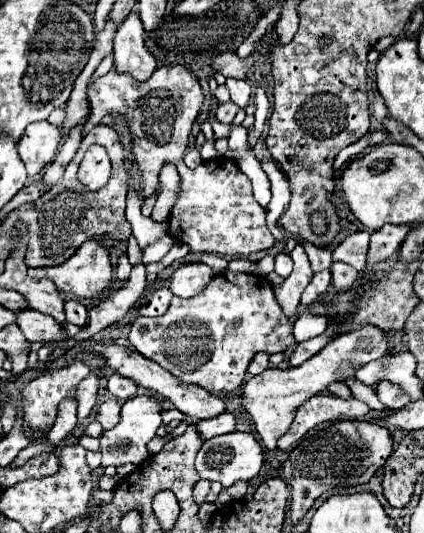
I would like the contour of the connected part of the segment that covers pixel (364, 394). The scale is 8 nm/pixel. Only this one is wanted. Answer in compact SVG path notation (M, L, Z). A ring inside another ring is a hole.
M349 377L344 381L348 385L349 389L352 391L353 396L365 402L370 406L372 410L377 411L388 411L390 410L384 404L382 404L377 395L375 394L372 387L364 385L362 382L358 381L356 377Z

